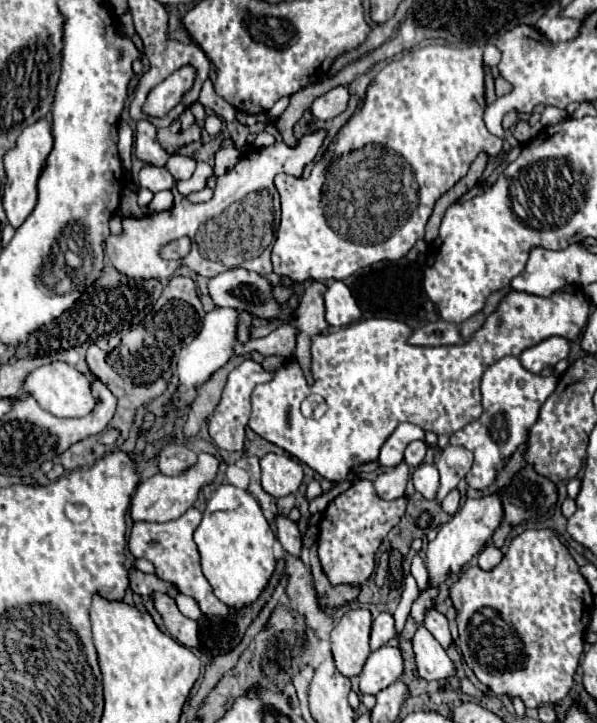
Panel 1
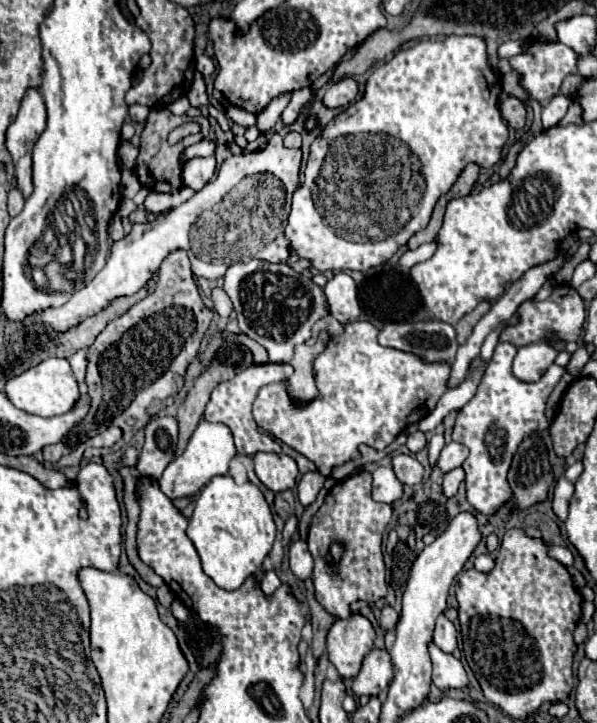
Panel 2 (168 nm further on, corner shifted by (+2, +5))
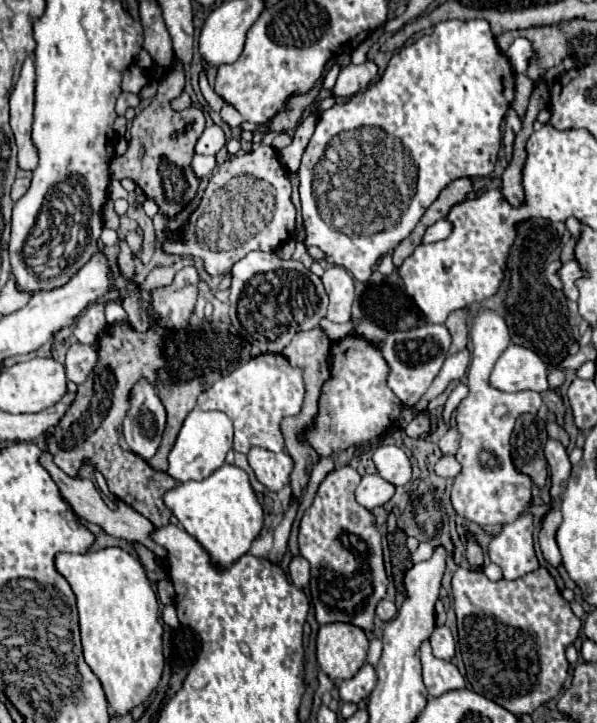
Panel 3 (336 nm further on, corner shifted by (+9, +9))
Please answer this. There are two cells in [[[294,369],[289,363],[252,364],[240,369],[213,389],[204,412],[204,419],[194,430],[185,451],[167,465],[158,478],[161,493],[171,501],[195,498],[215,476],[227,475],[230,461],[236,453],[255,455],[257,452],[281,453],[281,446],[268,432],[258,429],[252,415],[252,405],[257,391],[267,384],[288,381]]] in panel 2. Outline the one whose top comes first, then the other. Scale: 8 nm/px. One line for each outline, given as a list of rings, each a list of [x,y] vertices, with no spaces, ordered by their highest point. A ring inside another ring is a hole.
[[[289,363],[252,364],[245,369],[240,369],[235,375],[229,376],[226,381],[220,382],[213,389],[209,403],[204,412],[204,419],[211,424],[225,424],[231,430],[236,453],[242,455],[255,455],[257,452],[281,453],[281,446],[268,432],[258,429],[252,415],[252,405],[257,391],[267,384],[280,380],[288,381],[294,369]]]
[[[205,419],[199,422],[197,429],[194,430],[185,451],[176,456],[167,465],[162,476],[158,478],[161,493],[166,494],[171,501],[182,498],[195,498],[207,483],[215,476],[227,475],[230,461],[236,454],[231,430],[225,424],[211,424]]]

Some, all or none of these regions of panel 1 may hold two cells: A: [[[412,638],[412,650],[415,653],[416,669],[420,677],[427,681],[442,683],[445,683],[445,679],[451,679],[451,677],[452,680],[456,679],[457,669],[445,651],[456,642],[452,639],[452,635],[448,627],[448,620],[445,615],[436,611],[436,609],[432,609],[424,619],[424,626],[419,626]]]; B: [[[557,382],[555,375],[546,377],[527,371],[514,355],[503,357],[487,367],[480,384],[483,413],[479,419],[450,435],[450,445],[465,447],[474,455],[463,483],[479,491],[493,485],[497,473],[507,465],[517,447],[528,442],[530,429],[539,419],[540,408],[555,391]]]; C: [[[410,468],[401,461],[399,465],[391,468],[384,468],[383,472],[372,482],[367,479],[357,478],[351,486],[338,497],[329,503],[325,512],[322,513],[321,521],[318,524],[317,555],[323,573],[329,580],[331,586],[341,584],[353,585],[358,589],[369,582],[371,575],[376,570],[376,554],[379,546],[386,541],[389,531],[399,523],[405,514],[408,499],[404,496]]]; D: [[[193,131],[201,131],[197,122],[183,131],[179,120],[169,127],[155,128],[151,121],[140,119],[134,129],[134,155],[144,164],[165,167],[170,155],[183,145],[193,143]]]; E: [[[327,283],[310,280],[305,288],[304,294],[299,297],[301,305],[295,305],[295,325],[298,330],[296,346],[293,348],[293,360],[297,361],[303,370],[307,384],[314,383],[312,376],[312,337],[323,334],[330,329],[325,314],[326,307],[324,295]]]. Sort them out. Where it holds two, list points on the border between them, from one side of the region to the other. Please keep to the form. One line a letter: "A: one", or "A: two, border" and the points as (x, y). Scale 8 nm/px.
A: two, border (424, 625), (426, 630), (446, 649)
B: one
C: two, border (374, 482), (373, 488), (376, 494), (385, 500), (393, 500), (399, 496), (404, 496)
D: two, border (157, 128), (156, 140), (169, 155)
E: one

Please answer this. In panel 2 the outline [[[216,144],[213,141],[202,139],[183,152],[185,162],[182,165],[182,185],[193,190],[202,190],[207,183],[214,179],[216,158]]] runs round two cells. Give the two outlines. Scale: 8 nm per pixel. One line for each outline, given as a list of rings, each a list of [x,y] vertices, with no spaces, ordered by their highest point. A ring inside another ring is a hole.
[[[202,139],[200,142],[196,142],[195,144],[186,147],[183,152],[183,158],[188,160],[197,157],[214,156],[214,153],[216,152],[215,145],[216,144],[213,141]]]
[[[197,157],[183,162],[181,171],[182,185],[193,190],[202,190],[207,183],[214,179],[216,158]]]

